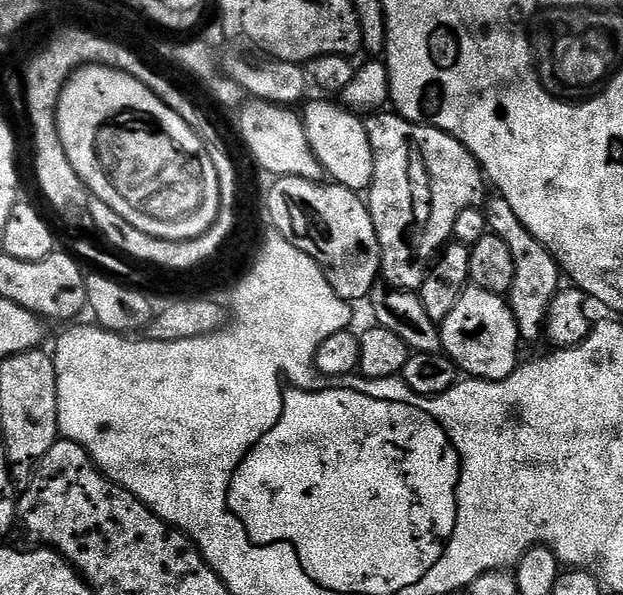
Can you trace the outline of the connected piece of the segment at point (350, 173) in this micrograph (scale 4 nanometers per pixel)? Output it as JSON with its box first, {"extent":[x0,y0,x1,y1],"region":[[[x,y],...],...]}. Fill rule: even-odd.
{"extent":[303,102,373,193],"region":[[[325,102],[329,103],[304,104],[303,122],[307,141],[332,182],[358,193],[368,192],[369,186],[373,184],[373,150],[365,119],[336,102]]]}

